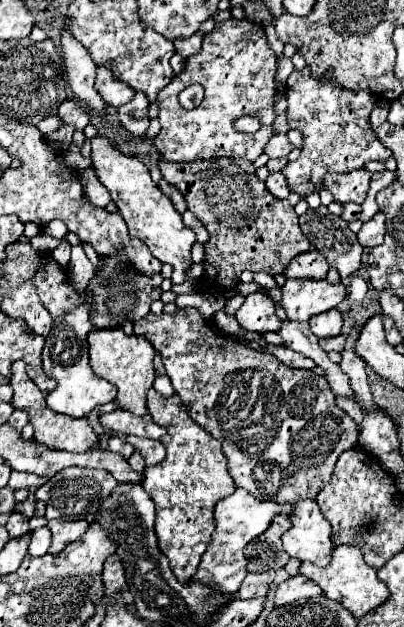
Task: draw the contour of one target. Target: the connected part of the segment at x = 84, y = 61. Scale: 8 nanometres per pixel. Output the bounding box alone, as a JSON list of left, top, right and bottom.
[61,27,105,115]

